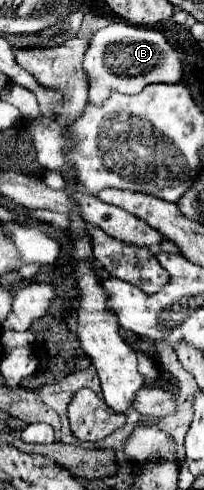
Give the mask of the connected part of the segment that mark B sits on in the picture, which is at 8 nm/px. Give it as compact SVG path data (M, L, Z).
M113 21L89 39L83 59L83 71L89 79L89 101L101 105L113 91L135 95L149 83L175 83L183 75L183 59L187 59L187 55L179 55L161 31Z

